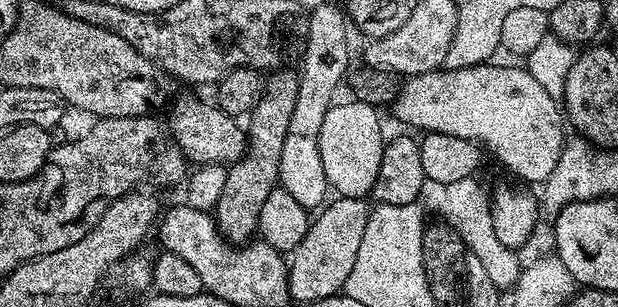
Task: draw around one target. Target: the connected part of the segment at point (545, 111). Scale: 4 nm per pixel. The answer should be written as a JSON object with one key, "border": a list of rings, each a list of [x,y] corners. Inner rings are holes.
{"border":[[[485,63],[465,69],[435,69],[433,73],[423,73],[407,78],[393,102],[392,111],[397,119],[424,133],[446,134],[466,138],[483,146],[516,176],[530,182],[543,184],[552,173],[561,155],[566,140],[564,115],[557,98],[546,95],[546,91],[528,73],[527,68],[515,69],[512,65]]]}

